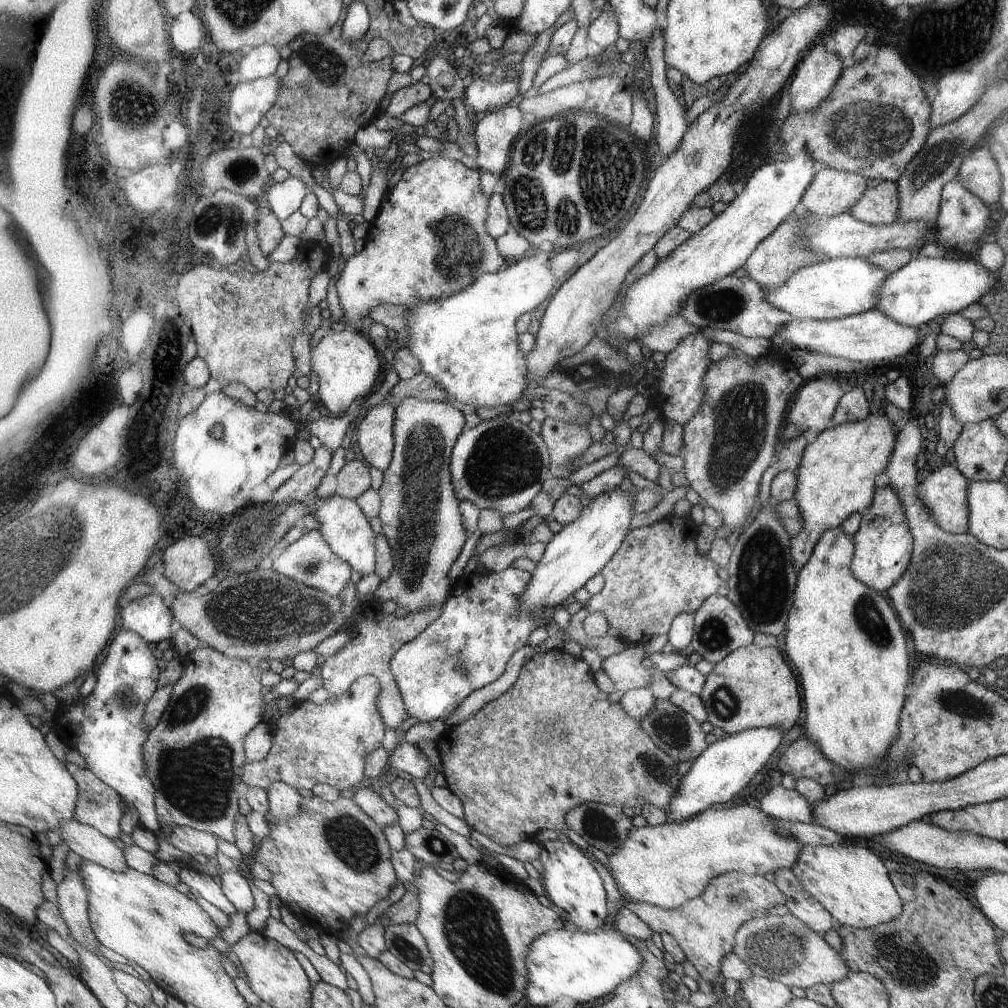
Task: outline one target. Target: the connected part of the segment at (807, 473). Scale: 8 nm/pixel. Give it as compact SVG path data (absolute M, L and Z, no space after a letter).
M871 402L871 414L865 420L859 420L853 424L839 424L831 430L825 428L823 432L819 432L819 438L803 450L801 464L795 472L797 488L795 488L795 496L793 496L797 500L799 514L803 518L801 532L795 538L791 538L791 560L795 560L797 570L801 570L807 564L807 560L813 556L813 548L819 542L823 532L827 532L831 528L839 528L843 524L843 520L847 520L847 516L851 516L855 512L865 512L871 506L875 492L877 492L873 480L877 474L887 470L891 456L895 452L897 438L899 438L899 424L893 426L885 418L885 412L881 412L877 408L877 404Z

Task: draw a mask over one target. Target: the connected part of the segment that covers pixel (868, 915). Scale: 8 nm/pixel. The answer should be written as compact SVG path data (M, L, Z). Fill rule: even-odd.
M849 844L841 846L803 846L797 862L793 864L793 874L803 884L803 888L833 916L833 920L841 926L851 926L857 930L875 928L877 924L885 924L889 920L895 920L903 912L903 900L899 892L895 890L893 882L889 882L891 876L887 876L887 870L883 862L863 848L855 848Z

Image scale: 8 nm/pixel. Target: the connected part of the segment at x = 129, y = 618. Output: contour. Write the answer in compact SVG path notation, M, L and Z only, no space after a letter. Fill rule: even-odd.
M157 592L141 600L135 600L125 610L121 610L121 620L125 630L139 632L147 642L159 644L167 638L173 640L171 624L175 620L175 612L171 604Z

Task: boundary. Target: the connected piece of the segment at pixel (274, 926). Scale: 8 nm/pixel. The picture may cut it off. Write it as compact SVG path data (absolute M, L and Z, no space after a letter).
M269 918L267 920L267 928L263 930L263 934L271 940L277 940L279 944L291 948L291 950L297 950L301 954L307 956L307 960L313 964L313 968L317 970L317 974L321 976L323 982L329 982L341 990L347 990L347 974L341 966L337 966L335 962L331 962L327 956L319 956L311 950L311 946L307 946L305 942L299 942L299 938L295 938L295 932L283 922L283 920L275 920L275 918Z

